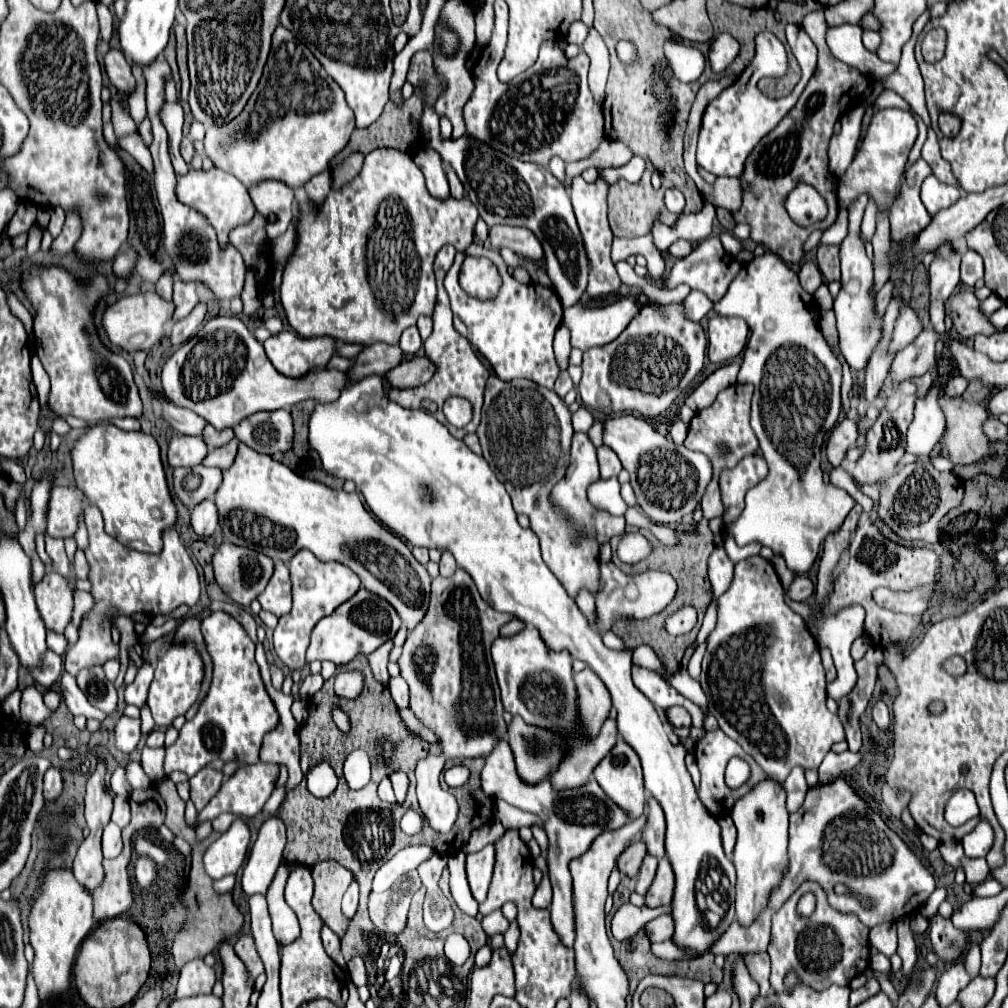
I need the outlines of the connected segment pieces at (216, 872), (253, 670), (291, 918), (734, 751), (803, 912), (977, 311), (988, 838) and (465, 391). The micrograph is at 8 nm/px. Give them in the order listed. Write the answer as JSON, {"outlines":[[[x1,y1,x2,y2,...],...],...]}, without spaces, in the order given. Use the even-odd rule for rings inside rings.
{"outlines":[[[237,819,229,831,225,831,207,851,203,857,205,871,211,879,221,879,229,873,237,873,249,853,251,843,251,829,243,819]],[[215,611,201,623,201,633,213,661,211,687,201,701,197,715,181,727,179,739,167,747,165,773,183,771,195,775,215,759,223,759,225,763,233,759,239,759,241,763,257,763,263,735,279,723,277,709,263,687,259,665,255,663,255,643,245,629,231,615]],[[285,863,279,867,269,891,267,891,267,903,269,903,269,915,273,921,273,935,279,945,289,945,299,935,299,923,297,915,287,907,283,899,283,887,287,881,287,869]],[[723,731,707,733,705,739,697,741,697,745,695,745,695,759,697,759,699,771,701,771,699,799,701,799,701,803,707,807,707,811,709,811,711,815,715,815,715,817,729,815,731,809,733,809,733,803,735,803,741,795,745,795,747,791,751,791,751,787,753,787,755,783,759,783,761,779,765,779,763,769,753,761,753,757,747,755,747,753,741,749,741,745,739,745,737,741,733,741,731,737,727,737],[735,755,741,755,741,759,745,759,745,761,751,765,751,777,749,777,749,781,743,783,739,789,731,789,731,787,727,787,727,783,725,783,725,767,727,767,729,759,735,757]],[[805,893,797,903,797,915,799,917,811,917,813,911,815,911,815,895,813,893]],[[963,289,961,293,953,295,945,303,945,311,953,317,953,323,959,331,959,335,965,337,965,339,975,337,977,333,993,335,993,333,1003,333,1005,331,1005,329,995,327,989,321,989,315,985,315,981,311,981,301,975,297,975,293,971,289]],[[981,821,977,829,973,829,969,835,961,839,961,844,967,857,983,857,991,847,991,841,993,841,993,829,989,827,987,821]],[[445,245,437,257,435,257,435,277,437,277,437,303,435,303,435,311,433,311,433,333,429,335,429,339,425,341,425,353,429,359,435,359,437,363,437,373,435,377,421,385,421,387,415,387,411,389,390,389,389,399,401,407,407,407,407,409,421,409,421,401,423,399,431,399,437,403,437,421,441,423,447,423,445,421,445,415,443,415,443,403,449,399,449,397,463,397,467,401,471,401,473,405,473,419,469,425,457,429,453,425,449,425,447,429,451,431,451,435,455,435,457,439,463,439,463,435,467,433,473,433,479,425,479,419,481,419,481,407,483,407,483,391,485,391,485,383,489,379,489,371,483,367,483,363,479,361,479,357,475,355,471,343,461,337,455,327,453,327,453,315,451,315,451,307,449,307,449,297,447,297,447,291,443,287,443,279,449,271,449,267,453,265,453,257,455,257,455,249,451,245]]]}

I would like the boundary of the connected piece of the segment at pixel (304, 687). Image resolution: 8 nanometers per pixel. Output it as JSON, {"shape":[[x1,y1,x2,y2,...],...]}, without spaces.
{"shape":[[317,673,317,675,309,675,303,683,301,683,301,687,299,687,299,699,309,699,309,697,313,697,319,689,321,689,321,685,323,685,323,677]]}

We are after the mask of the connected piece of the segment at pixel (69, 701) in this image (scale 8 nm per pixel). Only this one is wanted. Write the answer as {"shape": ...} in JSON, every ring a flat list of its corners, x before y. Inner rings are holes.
{"shape":[[63,673,63,675,61,675,61,695,63,695,65,705,69,707,69,711,71,711,73,715,85,715,87,719,93,717,93,719,99,719,99,721,105,719,105,713,99,711,97,707,93,707,93,705,87,701,85,693,79,689,77,681,75,681,69,673]]}

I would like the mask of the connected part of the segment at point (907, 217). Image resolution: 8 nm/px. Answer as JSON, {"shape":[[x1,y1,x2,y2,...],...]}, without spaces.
{"shape":[[919,159,911,169,905,171,905,179,901,183,899,195,891,205,891,241,897,245,913,241,929,223,931,215,921,203,919,191,925,177,931,175,931,167]]}

